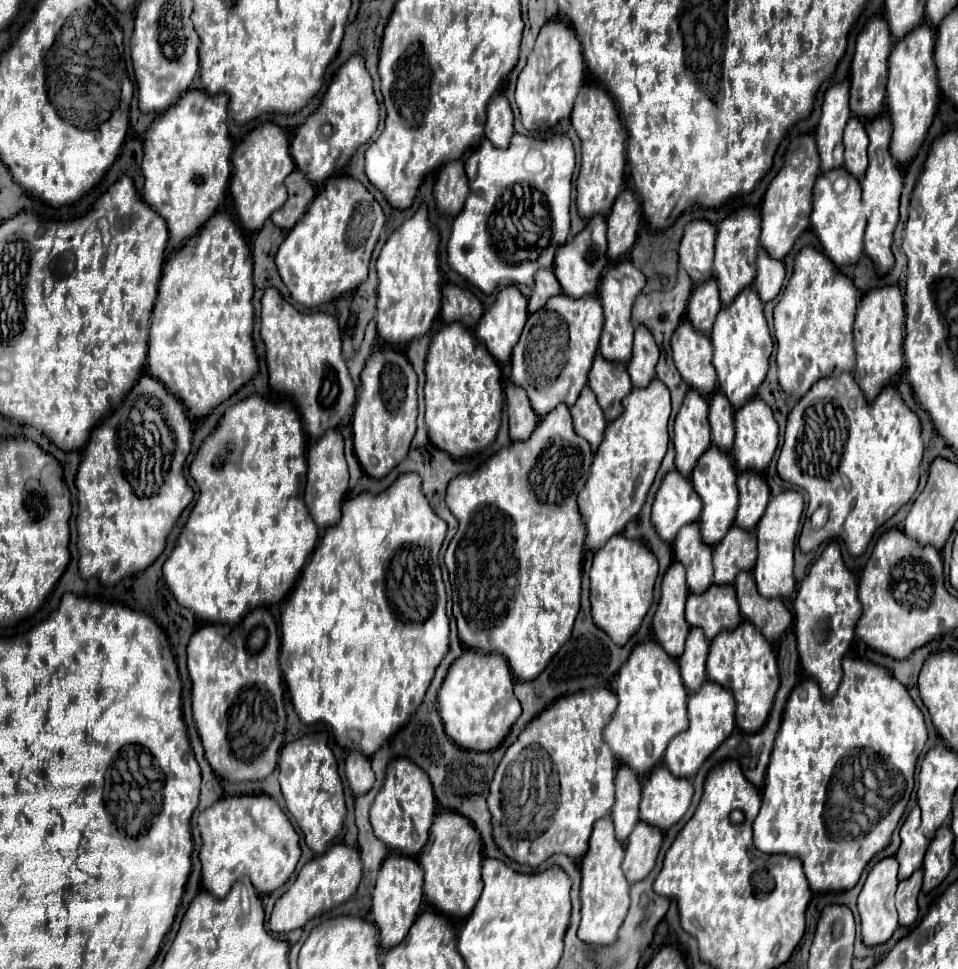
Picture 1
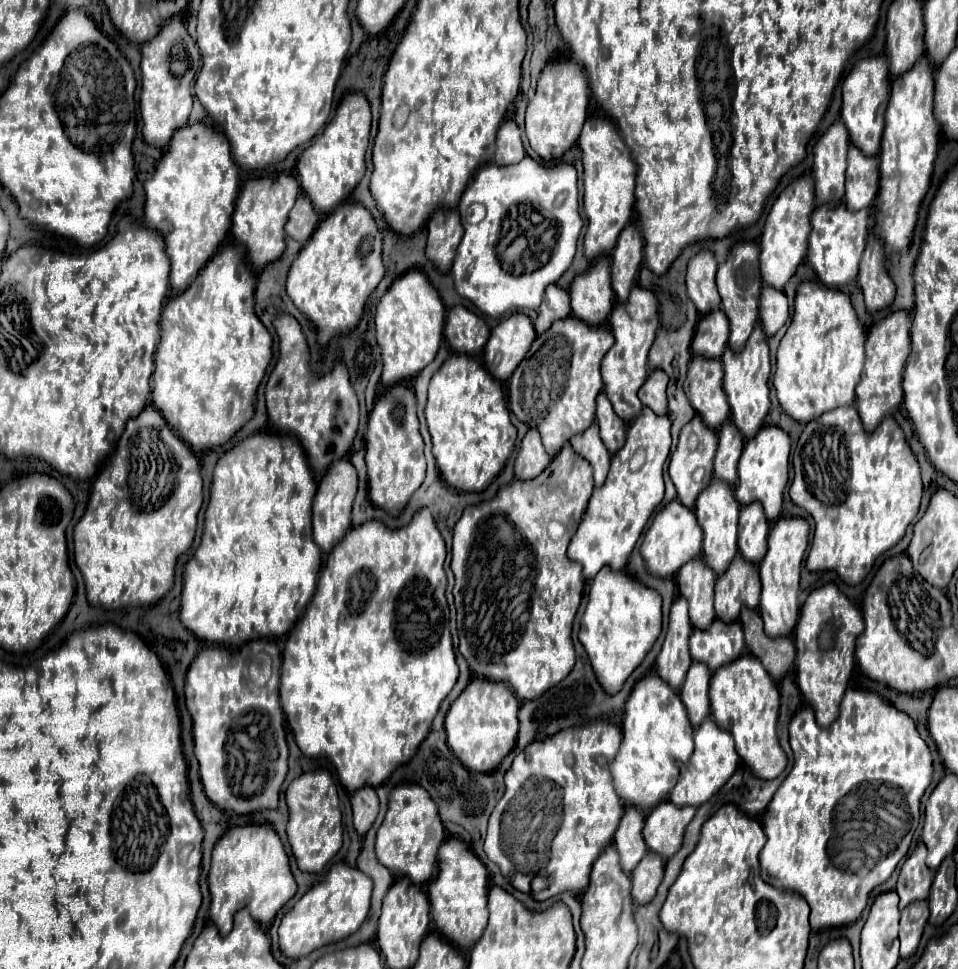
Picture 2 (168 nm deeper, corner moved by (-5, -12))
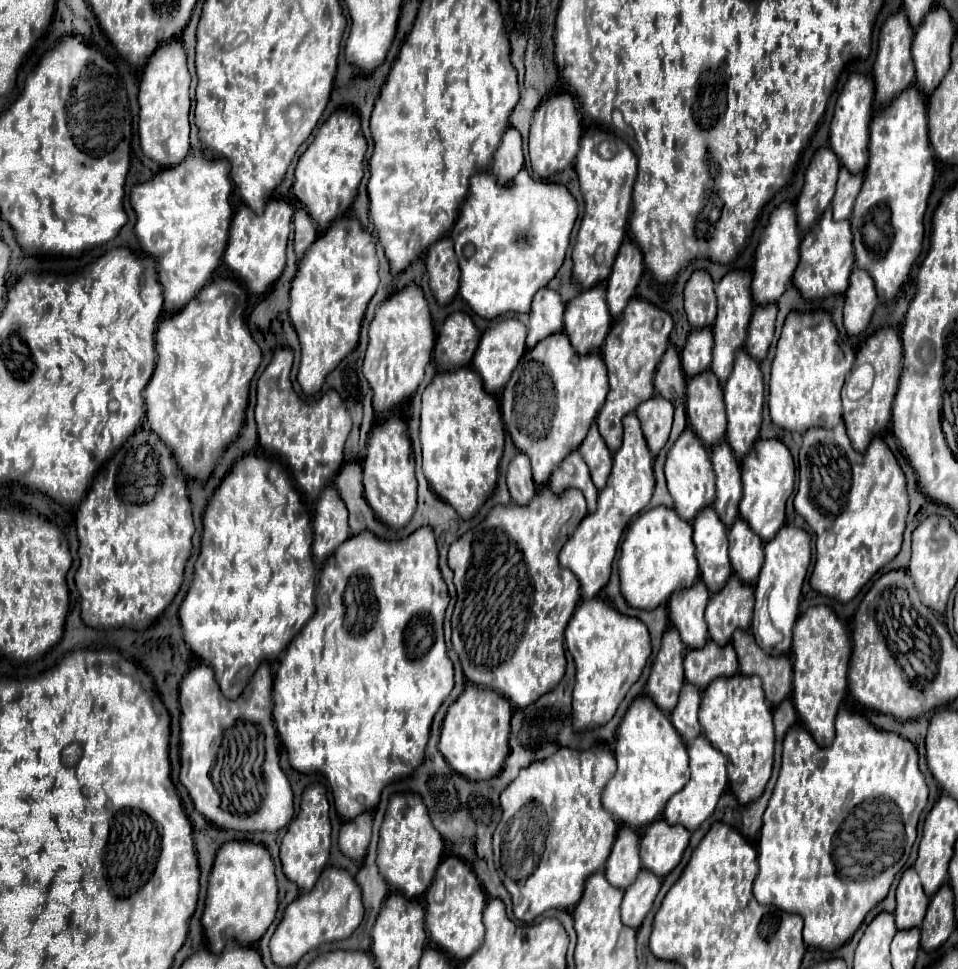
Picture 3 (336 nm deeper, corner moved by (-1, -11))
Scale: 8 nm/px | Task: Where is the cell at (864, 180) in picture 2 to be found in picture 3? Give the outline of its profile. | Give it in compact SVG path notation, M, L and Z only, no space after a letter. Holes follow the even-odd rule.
M840 168L840 176L838 176L838 186L836 186L836 194L832 198L832 214L836 220L848 220L852 214L852 204L856 202L856 192L860 192L860 184L862 184L864 176L848 176L848 172L844 172L844 168Z

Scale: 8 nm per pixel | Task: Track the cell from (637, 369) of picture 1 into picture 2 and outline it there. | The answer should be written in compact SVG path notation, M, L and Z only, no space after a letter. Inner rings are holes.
M660 369L648 371L648 379L640 387L640 393L638 393L642 405L650 407L654 413L668 413L666 385L668 385L668 375L664 371Z

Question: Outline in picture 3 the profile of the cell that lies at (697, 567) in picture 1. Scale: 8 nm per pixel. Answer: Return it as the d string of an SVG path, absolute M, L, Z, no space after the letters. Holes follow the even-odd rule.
M698 580L690 590L674 592L668 602L670 624L678 630L686 648L702 648L708 642L708 628L704 620L708 598L708 588L704 588L704 582Z

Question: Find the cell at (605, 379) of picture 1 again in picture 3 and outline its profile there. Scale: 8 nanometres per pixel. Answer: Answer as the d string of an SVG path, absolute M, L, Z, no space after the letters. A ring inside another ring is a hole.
M592 424L592 428L588 430L588 436L580 444L580 454L590 468L590 478L594 482L594 486L598 490L602 490L608 480L610 468L612 468L612 454L608 452L602 436L598 434L596 424Z

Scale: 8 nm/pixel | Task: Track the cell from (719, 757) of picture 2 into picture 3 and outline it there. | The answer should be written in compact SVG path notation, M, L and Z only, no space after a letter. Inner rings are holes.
M698 736L696 740L692 740L692 744L688 744L688 758L690 758L690 780L678 794L674 794L668 800L664 810L664 820L672 826L680 824L686 830L694 832L702 826L704 820L708 820L714 814L722 792L726 790L728 776L726 776L726 760L722 752L716 752L716 748L712 748L712 744L708 744L704 736Z

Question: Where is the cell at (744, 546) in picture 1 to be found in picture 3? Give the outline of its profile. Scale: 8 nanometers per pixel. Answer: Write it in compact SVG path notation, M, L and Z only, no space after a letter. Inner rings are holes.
M732 576L722 592L710 598L706 608L706 624L710 640L718 646L726 646L732 640L734 630L750 630L754 610L752 592L752 586L746 586Z

